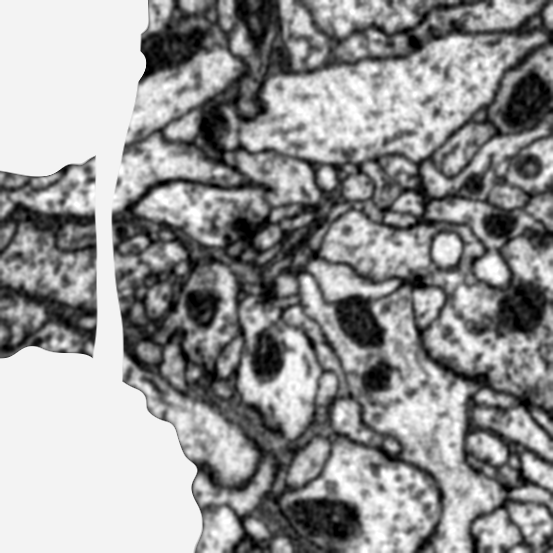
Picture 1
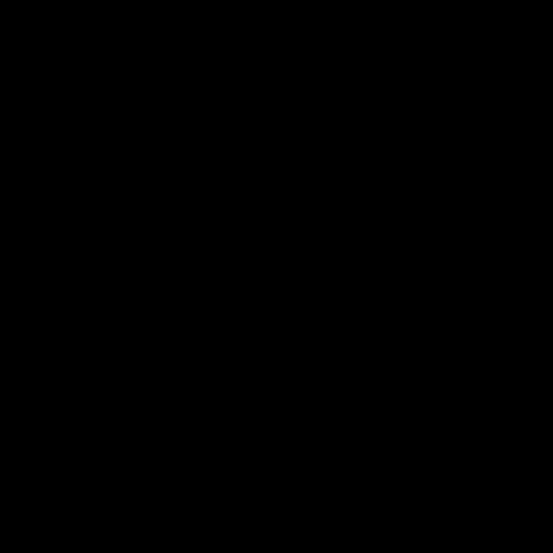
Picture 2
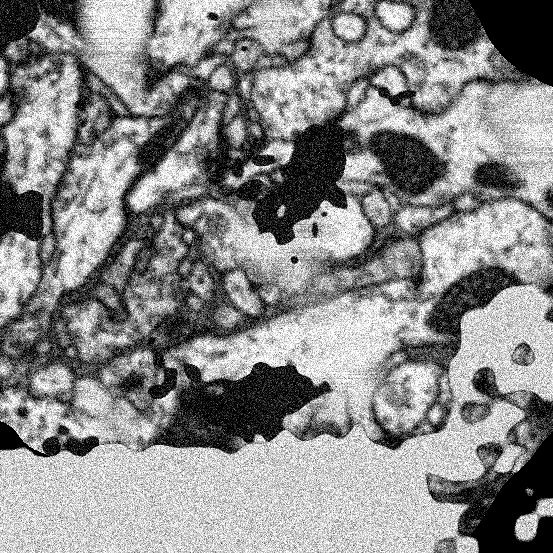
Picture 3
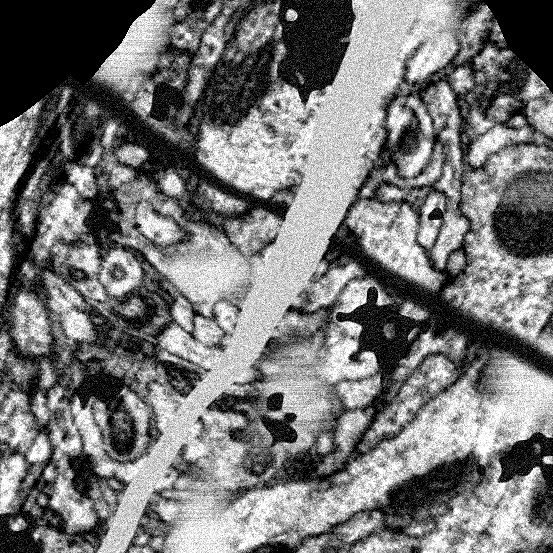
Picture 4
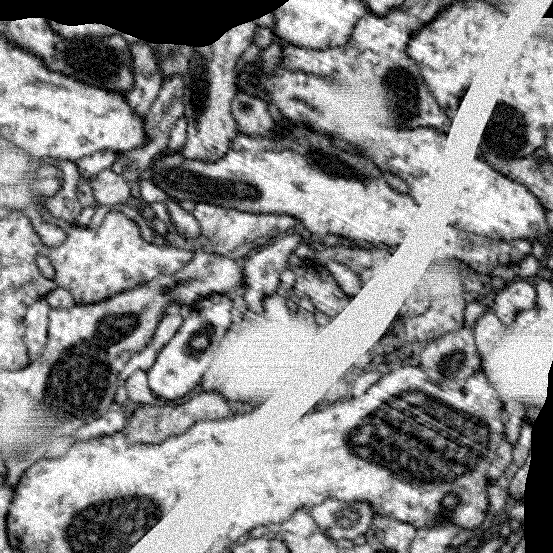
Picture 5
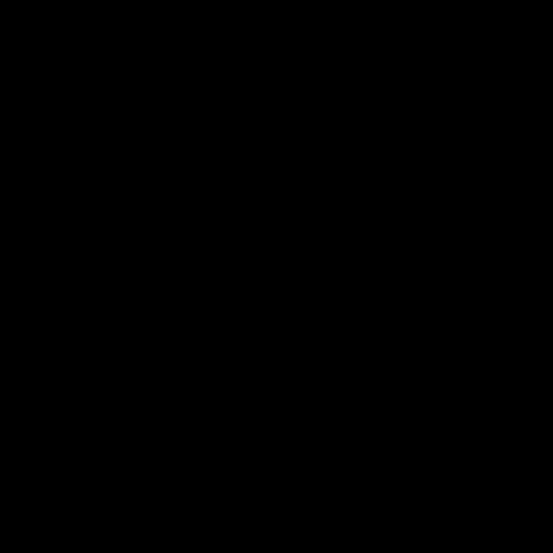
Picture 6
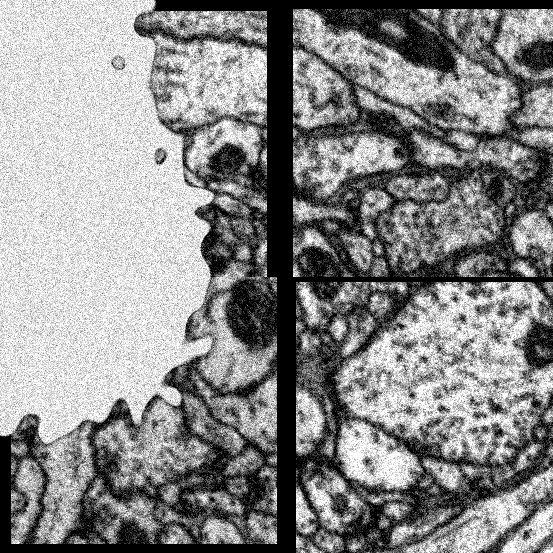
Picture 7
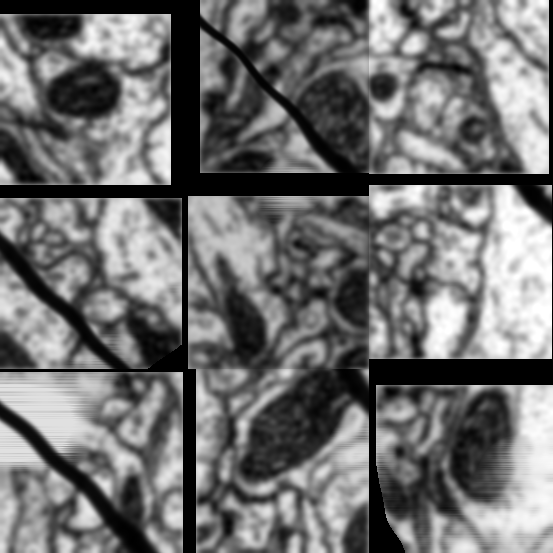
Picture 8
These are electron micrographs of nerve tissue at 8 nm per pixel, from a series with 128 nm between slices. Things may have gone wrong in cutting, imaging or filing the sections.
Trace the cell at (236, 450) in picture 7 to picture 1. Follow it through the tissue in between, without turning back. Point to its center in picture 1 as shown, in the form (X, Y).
(308, 464)

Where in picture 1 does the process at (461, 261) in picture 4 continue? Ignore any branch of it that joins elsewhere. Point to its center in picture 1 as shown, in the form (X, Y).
(338, 282)

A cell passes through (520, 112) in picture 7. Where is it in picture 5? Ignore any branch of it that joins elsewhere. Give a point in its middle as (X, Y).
(547, 182)

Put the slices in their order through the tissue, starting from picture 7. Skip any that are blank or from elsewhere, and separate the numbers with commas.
7, 1, 3, 5, 8, 4

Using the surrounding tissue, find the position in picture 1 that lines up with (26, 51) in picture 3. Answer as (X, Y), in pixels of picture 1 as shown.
(203, 25)

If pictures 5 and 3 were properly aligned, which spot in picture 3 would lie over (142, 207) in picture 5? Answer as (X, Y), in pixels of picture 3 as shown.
(239, 85)

